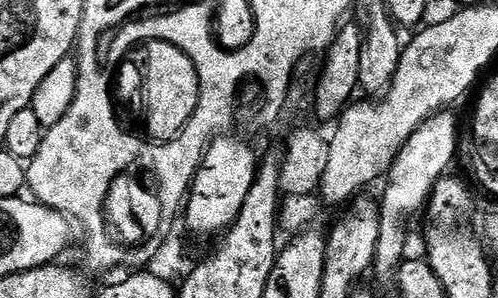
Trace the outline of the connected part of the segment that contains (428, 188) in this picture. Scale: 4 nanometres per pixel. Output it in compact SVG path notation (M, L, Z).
M443 110L435 113L429 120L424 121L412 134L412 138L408 138L408 142L400 150L400 154L394 158L394 165L390 167L388 173L388 181L390 185L386 188L386 193L380 196L380 238L376 246L376 254L374 255L373 275L378 275L380 279L386 280L397 273L404 259L402 251L406 248L406 223L413 218L414 215L421 213L427 207L430 193L434 189L436 181L447 175L451 171L450 163L454 160L454 155L458 152L458 124L454 121L453 111Z

